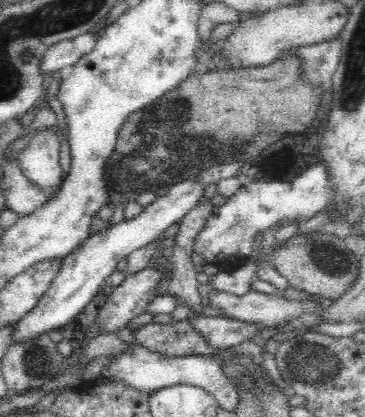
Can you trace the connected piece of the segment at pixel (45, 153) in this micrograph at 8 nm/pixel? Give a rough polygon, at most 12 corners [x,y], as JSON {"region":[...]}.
{"region":[[37,133],[18,155],[31,184],[56,196],[65,179],[57,133]]}

